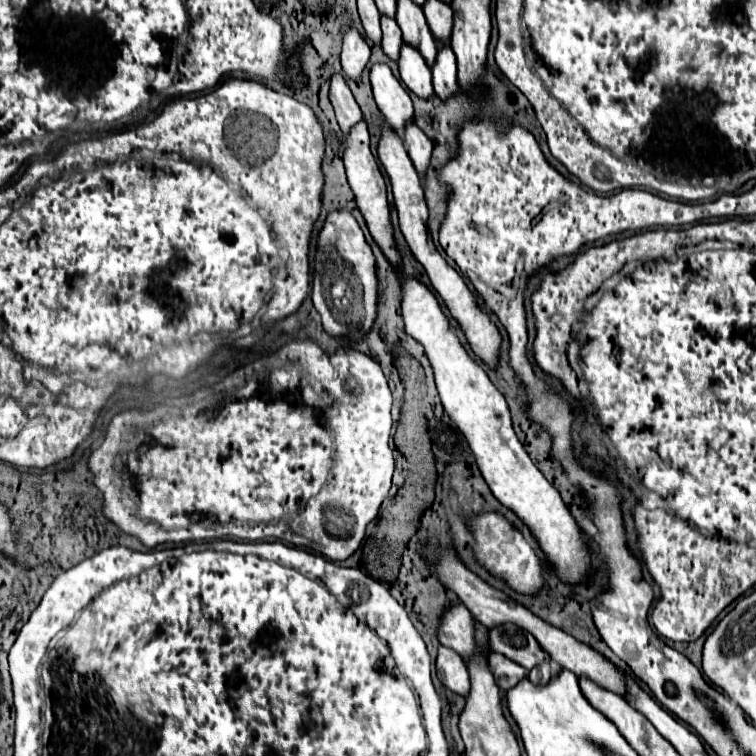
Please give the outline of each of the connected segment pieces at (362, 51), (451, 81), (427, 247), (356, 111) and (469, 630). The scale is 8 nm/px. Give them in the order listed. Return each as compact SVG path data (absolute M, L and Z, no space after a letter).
M348 25L342 39L342 69L352 81L360 81L360 75L370 59L370 47L354 25Z
M438 47L438 59L436 65L432 67L432 81L434 91L442 101L448 101L458 93L456 59L450 47Z
M386 125L382 131L382 139L378 145L378 157L382 161L382 165L388 171L390 183L392 183L392 191L394 191L394 203L398 209L398 217L400 217L400 229L406 237L406 243L410 247L410 251L414 253L414 257L420 261L420 265L424 267L434 291L440 295L440 299L444 301L448 313L458 321L458 325L462 327L468 345L472 347L472 351L476 353L478 359L484 361L484 365L488 365L490 369L498 369L498 361L500 361L500 343L502 343L502 335L496 327L496 323L490 319L490 315L486 311L482 311L482 307L478 305L474 293L468 289L468 285L464 283L464 277L446 263L446 259L440 255L440 251L436 249L432 235L428 231L428 207L424 201L424 191L422 191L422 183L418 173L414 171L414 165L404 149L404 141Z
M334 75L332 77L332 85L330 85L330 101L334 105L336 111L336 119L338 125L342 129L344 135L350 133L350 129L362 121L362 111L358 107L358 103L354 101L354 95L350 93L346 81L342 75Z
M462 603L450 607L444 613L440 621L438 639L444 647L456 651L464 659L464 663L468 663L470 657L476 653L478 641L474 641L474 617Z

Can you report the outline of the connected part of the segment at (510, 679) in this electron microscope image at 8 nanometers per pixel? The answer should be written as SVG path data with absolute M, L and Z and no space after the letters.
M498 653L490 655L488 663L490 663L490 669L494 673L498 687L504 689L504 691L508 691L510 687L516 687L530 673L526 667L522 667L522 665L514 663L512 659L506 659L504 655L498 655Z

